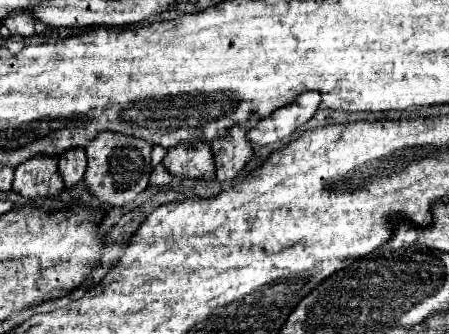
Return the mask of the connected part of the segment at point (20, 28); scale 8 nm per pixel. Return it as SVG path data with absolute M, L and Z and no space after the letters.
M18 13L18 15L10 15L2 21L10 33L18 33L22 37L32 37L34 35L34 21L26 19L26 15Z

